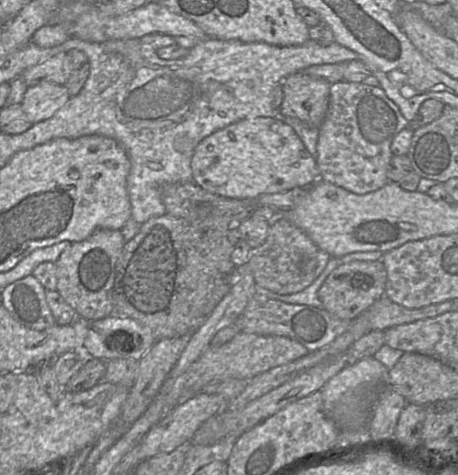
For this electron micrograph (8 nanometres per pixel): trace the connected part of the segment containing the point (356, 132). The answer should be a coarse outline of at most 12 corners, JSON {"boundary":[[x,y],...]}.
{"boundary":[[331,84],[319,179],[359,195],[389,182],[409,121],[381,87]]}

